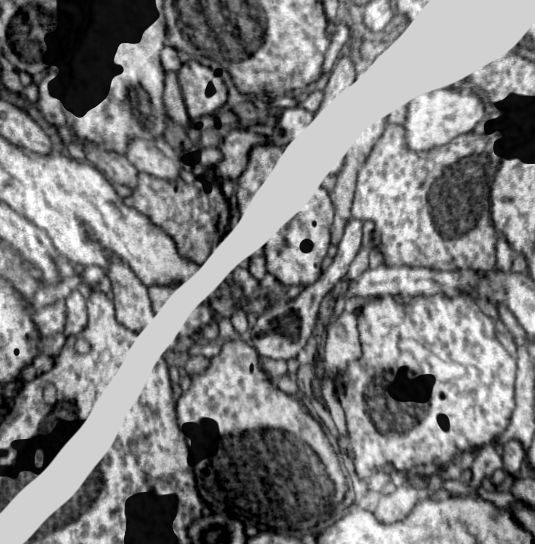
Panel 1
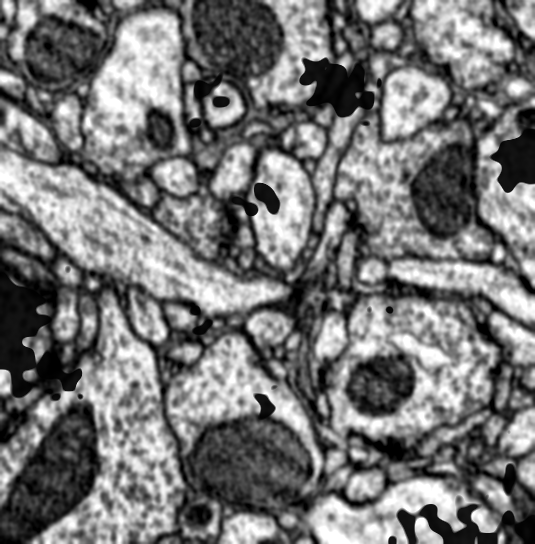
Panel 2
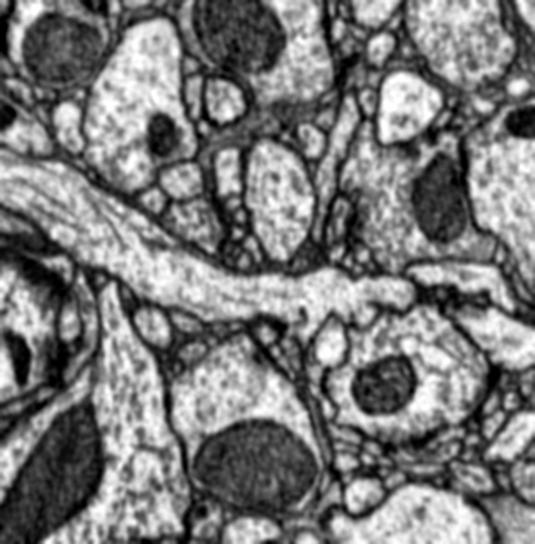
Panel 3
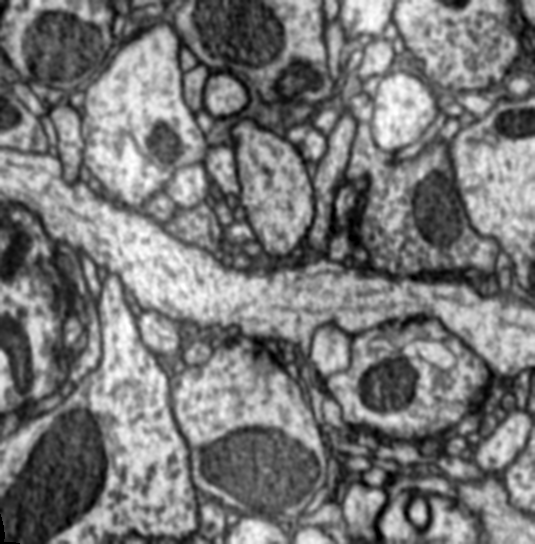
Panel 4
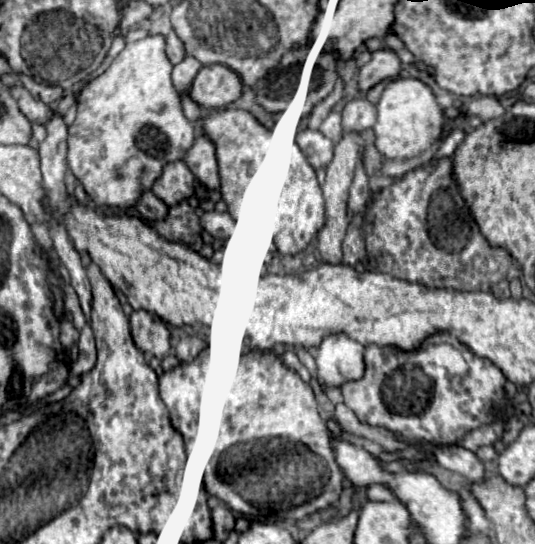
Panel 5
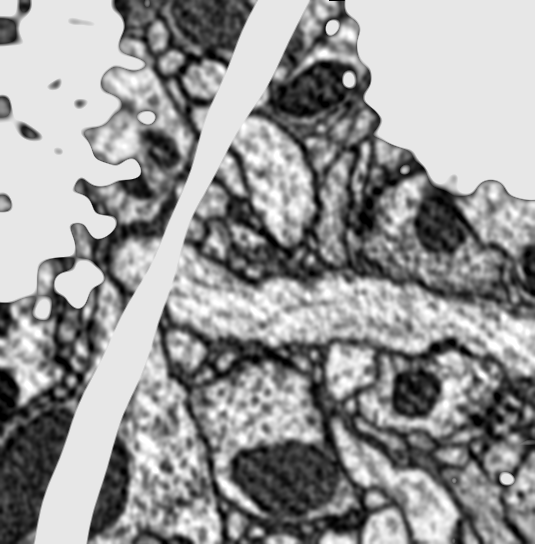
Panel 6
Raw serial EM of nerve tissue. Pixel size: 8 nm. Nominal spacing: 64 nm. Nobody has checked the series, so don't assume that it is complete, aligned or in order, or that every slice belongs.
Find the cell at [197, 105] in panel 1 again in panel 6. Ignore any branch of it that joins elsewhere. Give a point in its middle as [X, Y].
[207, 79]

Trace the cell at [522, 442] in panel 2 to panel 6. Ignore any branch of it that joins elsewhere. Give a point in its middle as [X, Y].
[503, 456]

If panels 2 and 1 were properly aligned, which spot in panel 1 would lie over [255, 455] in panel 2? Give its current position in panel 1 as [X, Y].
[281, 479]

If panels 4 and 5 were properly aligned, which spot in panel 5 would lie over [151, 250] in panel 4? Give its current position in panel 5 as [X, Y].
[131, 242]

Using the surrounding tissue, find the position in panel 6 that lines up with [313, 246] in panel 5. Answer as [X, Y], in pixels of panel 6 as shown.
[313, 245]

